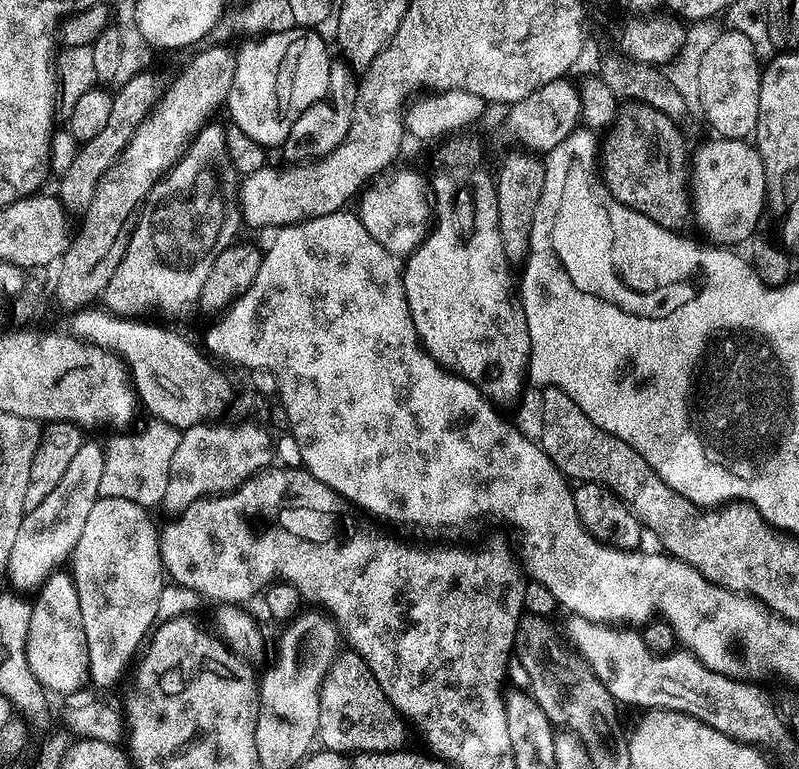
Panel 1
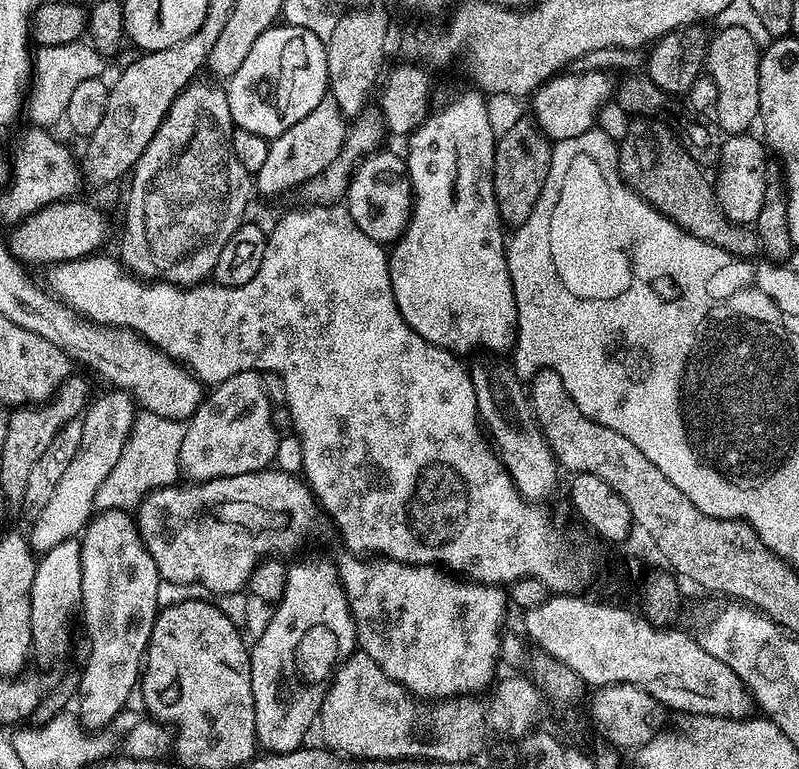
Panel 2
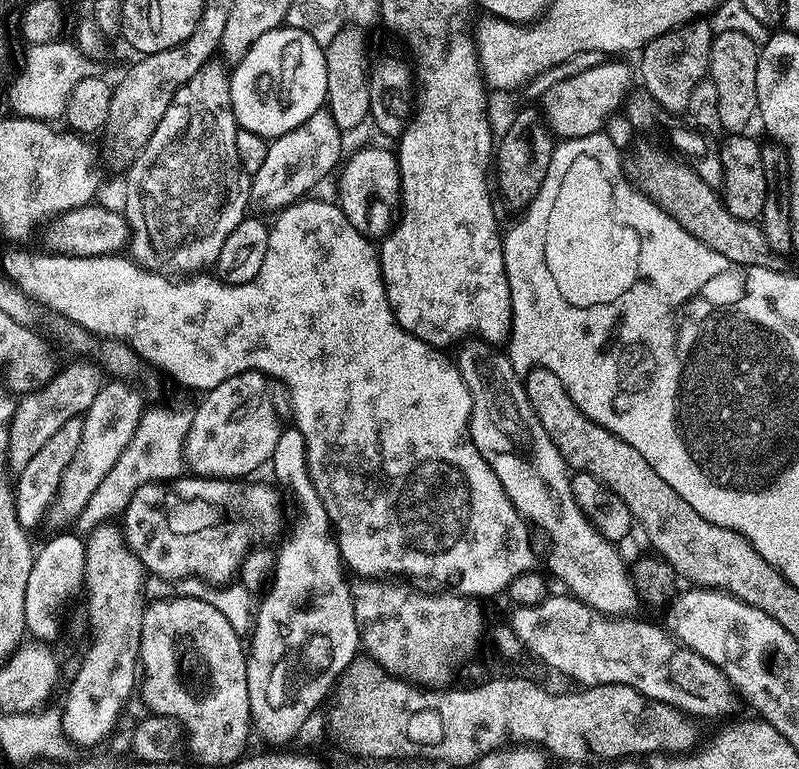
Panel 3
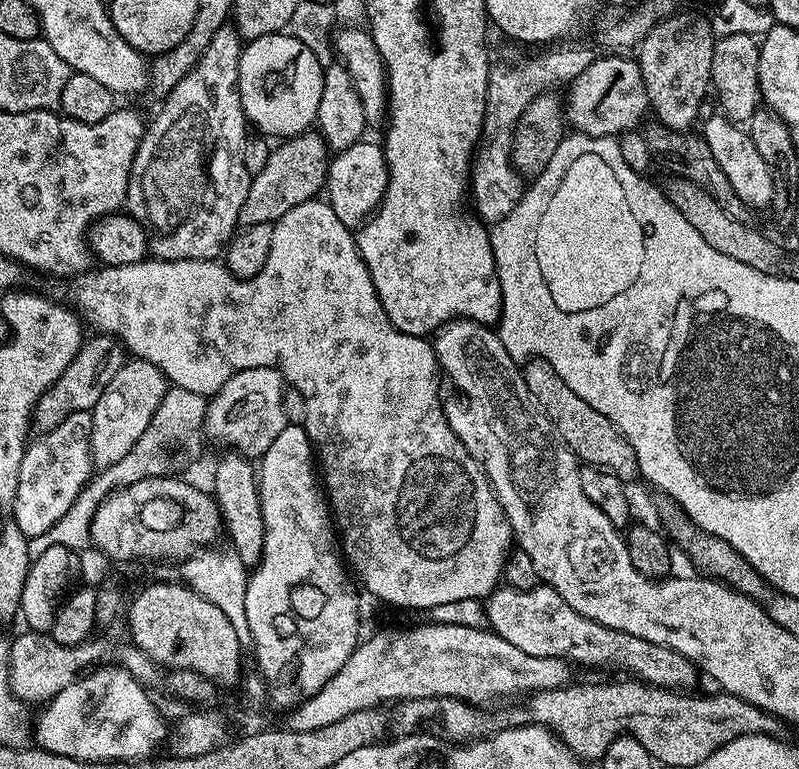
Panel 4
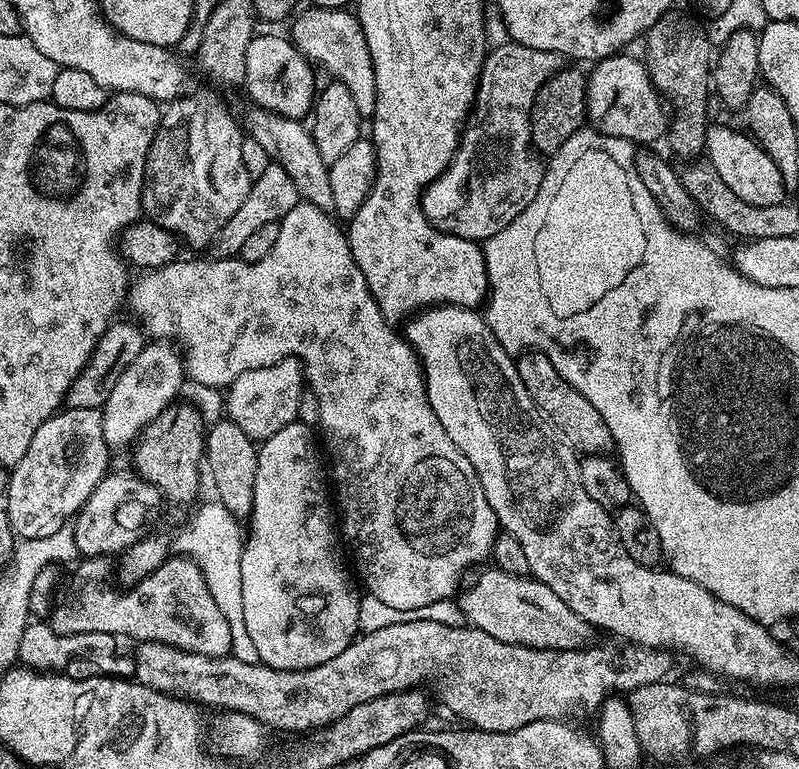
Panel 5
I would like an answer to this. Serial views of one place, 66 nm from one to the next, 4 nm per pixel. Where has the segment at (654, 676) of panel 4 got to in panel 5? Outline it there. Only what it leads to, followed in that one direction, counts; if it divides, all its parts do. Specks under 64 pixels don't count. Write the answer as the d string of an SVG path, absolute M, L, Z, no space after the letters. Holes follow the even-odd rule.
M488 567L458 596L464 619L471 627L490 634L490 638L498 638L498 642L527 648L574 650L589 643L588 623L578 614L574 614L574 610L570 610L570 606L566 606L566 602L562 602L562 598L558 598L558 594L554 594L550 586L531 575L511 576L498 567Z

